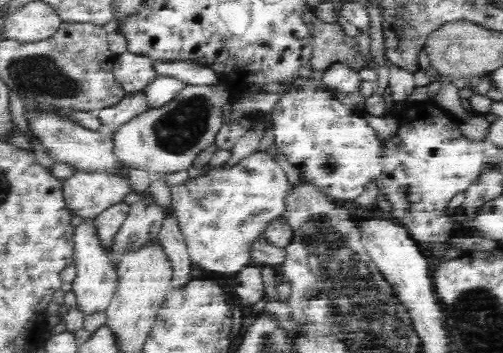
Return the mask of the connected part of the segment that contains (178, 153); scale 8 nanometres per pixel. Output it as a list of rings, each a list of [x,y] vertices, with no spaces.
[[[186,85],[169,103],[149,108],[117,128],[112,135],[115,158],[124,167],[145,170],[152,176],[188,170],[197,156],[213,144],[223,124],[221,105],[231,96],[224,87]]]

